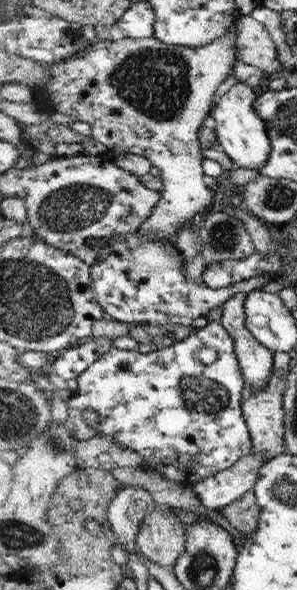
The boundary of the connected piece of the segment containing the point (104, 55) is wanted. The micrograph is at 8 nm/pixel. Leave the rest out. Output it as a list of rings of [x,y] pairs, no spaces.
[[[234,22],[229,34],[205,46],[179,46],[165,44],[156,35],[147,38],[125,37],[120,41],[99,40],[85,52],[61,61],[46,64],[51,70],[50,80],[42,92],[51,92],[51,104],[59,113],[69,115],[74,121],[89,122],[93,126],[92,137],[108,149],[125,154],[140,154],[149,158],[162,171],[165,183],[161,202],[154,215],[142,226],[143,234],[161,236],[169,244],[178,242],[181,227],[192,223],[195,214],[209,209],[213,204],[213,190],[205,184],[205,160],[199,132],[212,114],[213,104],[221,84],[232,74],[237,64],[237,25]]]

